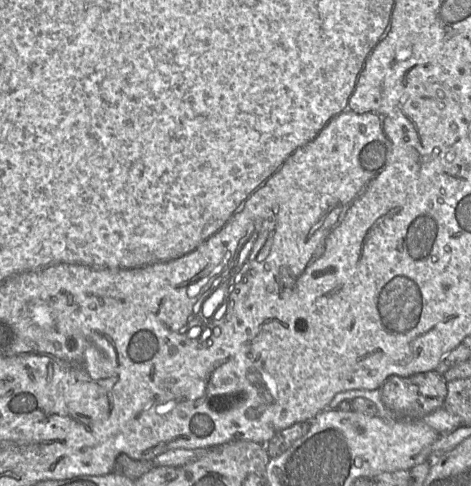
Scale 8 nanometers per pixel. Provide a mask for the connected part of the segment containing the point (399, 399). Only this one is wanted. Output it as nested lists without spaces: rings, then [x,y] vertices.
[[[435,370],[409,377],[391,375],[380,387],[380,393],[397,420],[423,419],[444,406],[448,382]]]

